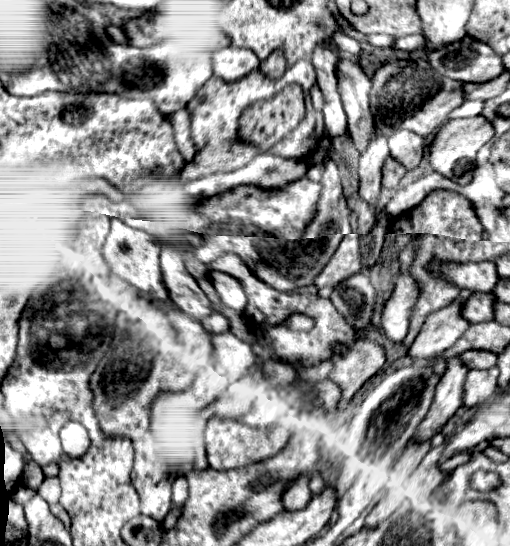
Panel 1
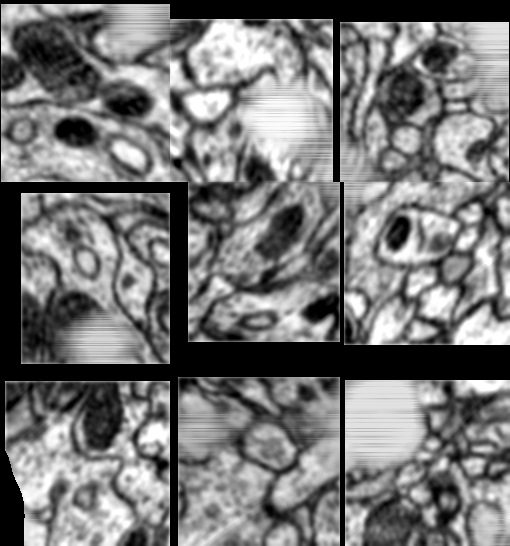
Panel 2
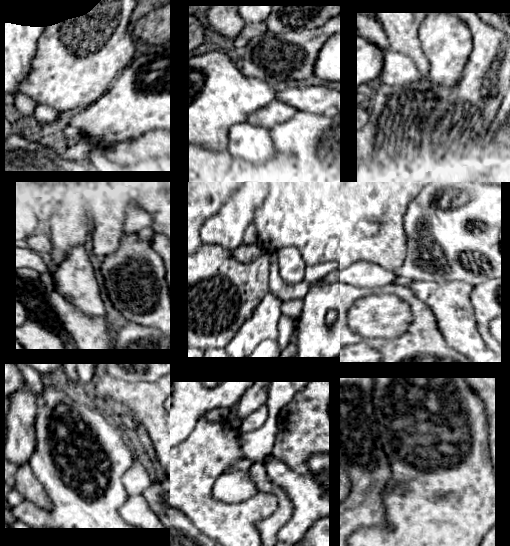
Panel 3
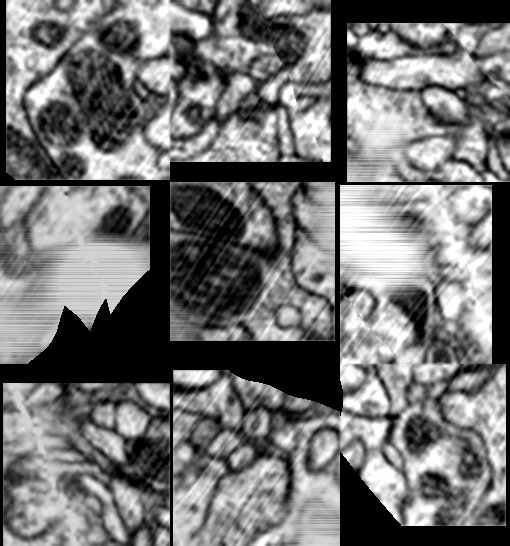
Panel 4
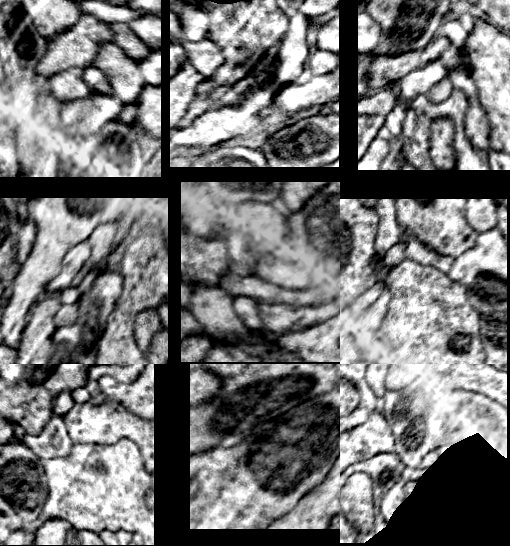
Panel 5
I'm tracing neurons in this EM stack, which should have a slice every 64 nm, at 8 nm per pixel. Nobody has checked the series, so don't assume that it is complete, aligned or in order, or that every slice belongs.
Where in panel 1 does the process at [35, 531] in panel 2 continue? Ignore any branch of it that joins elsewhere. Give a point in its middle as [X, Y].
[51, 491]

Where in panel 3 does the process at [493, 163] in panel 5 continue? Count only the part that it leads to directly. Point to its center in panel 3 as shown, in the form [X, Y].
[248, 142]

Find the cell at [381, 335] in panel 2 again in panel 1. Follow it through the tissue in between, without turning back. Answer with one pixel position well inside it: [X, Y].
[442, 329]

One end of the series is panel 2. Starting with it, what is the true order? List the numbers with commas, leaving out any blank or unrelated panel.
2, 4, 1, 5, 3

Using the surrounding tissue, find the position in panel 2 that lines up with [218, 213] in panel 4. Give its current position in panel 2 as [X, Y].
[108, 398]

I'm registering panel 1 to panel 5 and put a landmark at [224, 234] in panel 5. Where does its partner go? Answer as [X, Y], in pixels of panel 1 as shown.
[281, 333]

